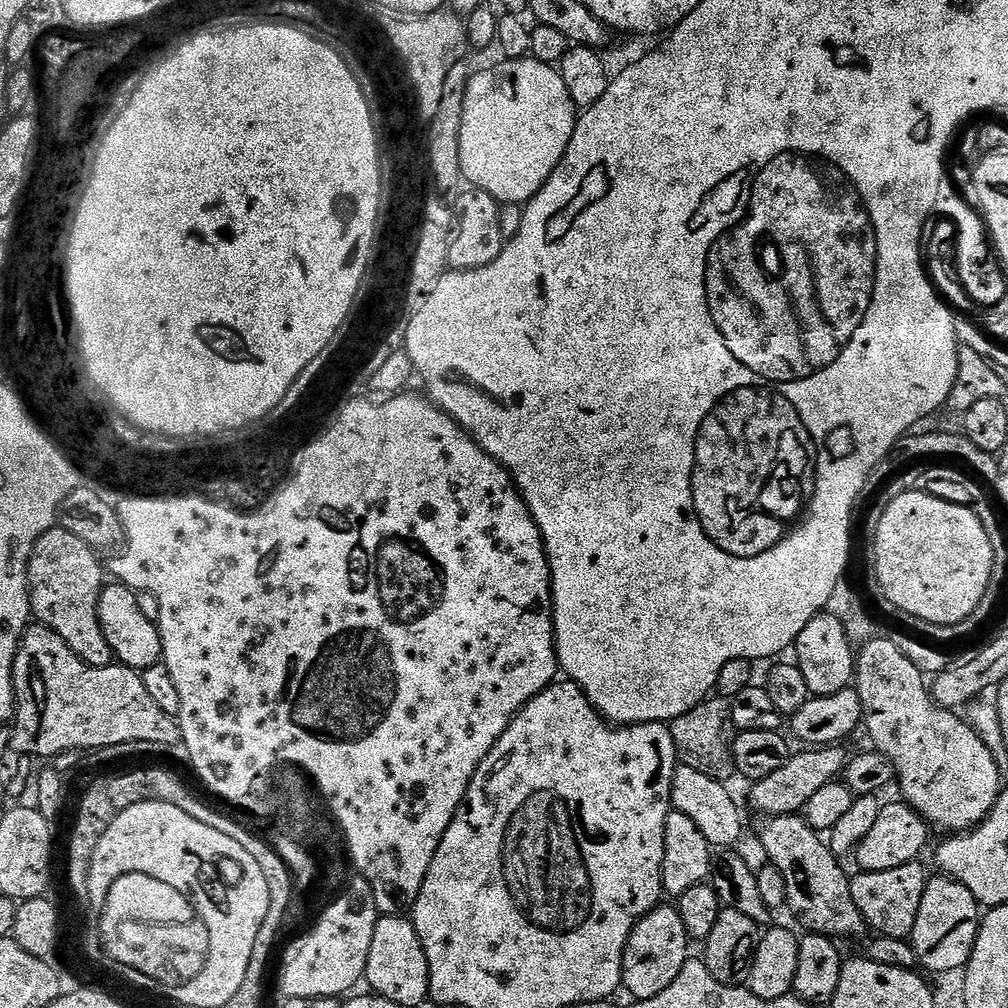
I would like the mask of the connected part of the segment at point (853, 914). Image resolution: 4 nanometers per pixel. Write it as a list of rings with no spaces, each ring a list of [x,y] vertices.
[[[803,815],[795,816],[770,816],[763,821],[760,828],[760,844],[764,847],[767,863],[773,864],[782,874],[782,882],[786,882],[787,907],[796,911],[796,916],[805,924],[807,931],[812,934],[841,938],[840,936],[869,935],[870,929],[862,918],[862,910],[854,906],[854,894],[850,894],[852,881],[849,873],[840,869],[841,861],[828,848],[827,839],[821,833],[815,832],[808,825]]]

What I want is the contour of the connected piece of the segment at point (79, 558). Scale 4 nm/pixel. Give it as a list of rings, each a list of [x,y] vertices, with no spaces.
[[[53,526],[44,532],[32,546],[32,557],[28,563],[28,591],[32,594],[32,615],[44,627],[54,630],[70,650],[82,662],[95,668],[105,668],[114,662],[110,642],[106,642],[106,634],[102,634],[102,626],[98,622],[98,602],[100,592],[106,583],[106,568],[100,565],[97,553],[82,538],[74,538],[66,529]]]

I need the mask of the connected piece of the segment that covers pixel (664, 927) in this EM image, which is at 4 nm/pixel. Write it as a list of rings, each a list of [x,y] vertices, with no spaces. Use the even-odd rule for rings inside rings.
[[[657,906],[647,912],[634,926],[624,951],[623,991],[632,995],[633,1001],[649,1000],[654,994],[662,994],[674,978],[682,970],[682,966],[690,958],[690,941],[686,926],[682,926],[680,912],[674,906]]]

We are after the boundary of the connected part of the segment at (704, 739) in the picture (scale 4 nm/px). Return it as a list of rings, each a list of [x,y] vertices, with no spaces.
[[[721,696],[711,697],[694,710],[671,721],[669,728],[680,764],[688,765],[691,769],[699,770],[702,774],[721,782],[735,777],[733,742],[738,733],[733,726],[732,704],[729,699]]]

